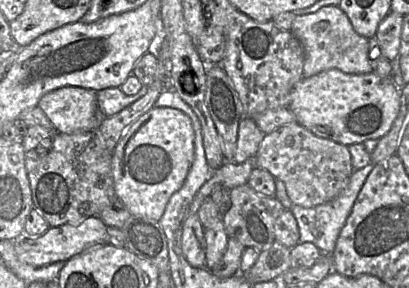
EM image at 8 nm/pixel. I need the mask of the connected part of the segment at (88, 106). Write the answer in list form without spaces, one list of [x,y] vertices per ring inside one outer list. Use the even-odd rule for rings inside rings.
[[[74,86],[56,89],[42,96],[39,107],[58,133],[95,131],[98,109],[96,92]]]

